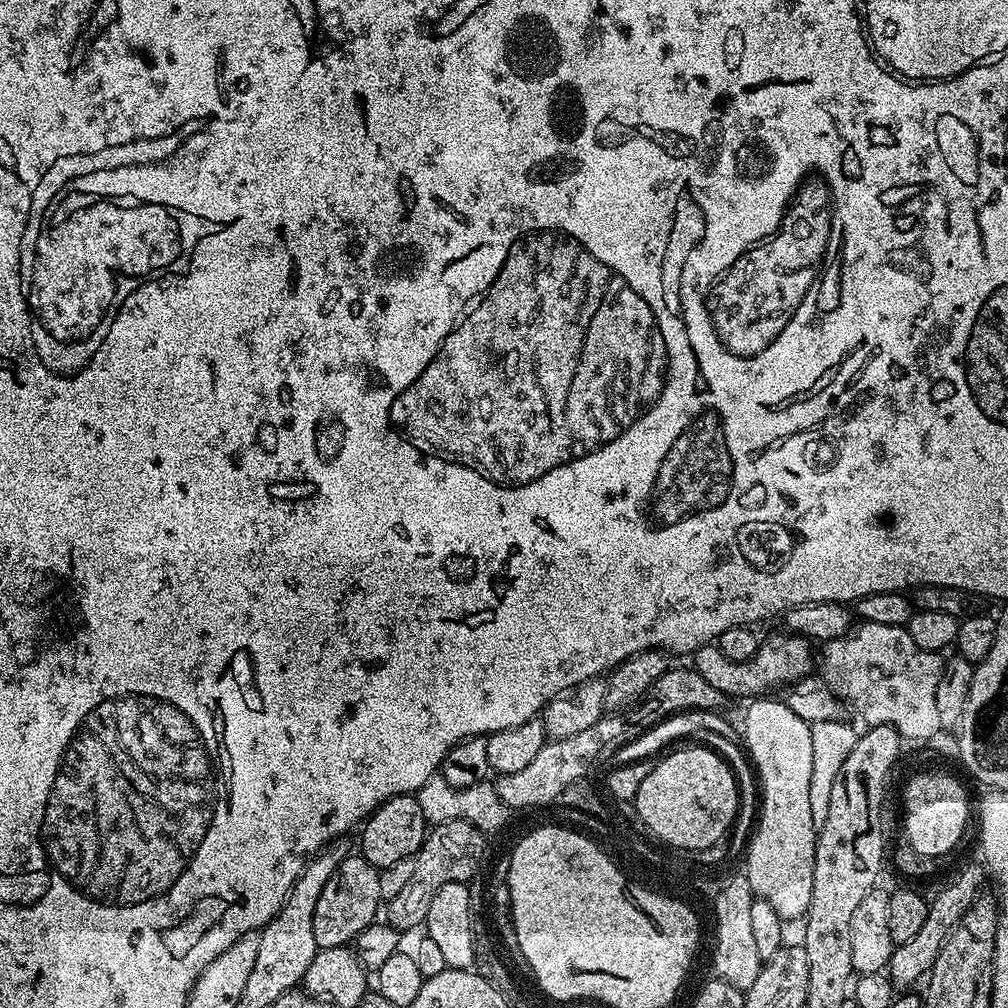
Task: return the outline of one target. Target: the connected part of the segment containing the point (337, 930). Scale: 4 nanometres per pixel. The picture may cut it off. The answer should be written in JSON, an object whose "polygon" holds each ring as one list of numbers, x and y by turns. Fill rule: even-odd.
{"polygon":[[349,854,338,866,338,870,326,882,318,897,318,907,314,909,314,942,317,949,343,948,351,945,362,930,366,930,377,919,376,911,381,911,382,901,378,882,380,873,373,864,367,864,363,856]]}

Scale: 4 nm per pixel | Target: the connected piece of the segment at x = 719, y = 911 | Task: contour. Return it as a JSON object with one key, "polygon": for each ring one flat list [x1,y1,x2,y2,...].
{"polygon":[[747,875,732,876,714,896,714,918,716,914,716,949,712,952,712,968,719,979,730,982,730,986,746,990,754,986,762,963,754,942,754,930,750,923,750,906,753,902,752,887]]}

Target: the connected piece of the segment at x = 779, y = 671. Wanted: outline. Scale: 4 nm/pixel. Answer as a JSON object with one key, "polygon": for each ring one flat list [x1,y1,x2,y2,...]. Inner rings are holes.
{"polygon":[[780,630,777,636,764,636,760,642,760,648,754,654,754,658,746,658,746,662,730,662,726,654,715,644,704,644,694,653,694,667,696,671,714,686,725,698,732,696,748,696,747,698,764,698,775,688,783,689,785,686,801,680,804,676,811,676,814,672,813,645,807,636,789,634]]}

